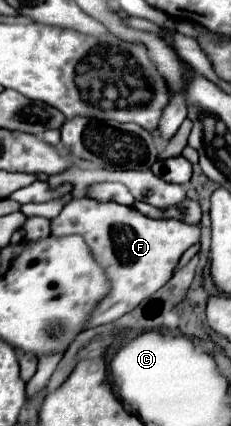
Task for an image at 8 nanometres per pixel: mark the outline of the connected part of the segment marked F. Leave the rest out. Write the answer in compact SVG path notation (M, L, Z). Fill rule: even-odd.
M91 198L71 200L61 210L61 214L51 220L51 234L81 234L111 280L111 292L95 308L87 324L89 328L109 324L121 318L123 314L139 306L145 298L155 294L173 276L173 268L177 266L181 254L187 248L199 244L199 226L185 224L175 218L147 218L131 206L121 206L115 202L97 202Z

